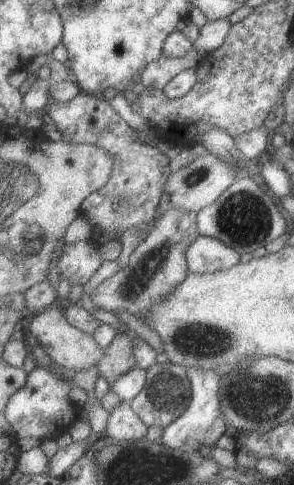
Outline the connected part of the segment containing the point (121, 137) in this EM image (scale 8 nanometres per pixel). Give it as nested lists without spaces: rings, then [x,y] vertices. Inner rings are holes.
[[[82,93],[68,103],[53,101],[47,110],[49,117],[55,122],[54,125],[57,130],[62,133],[64,142],[96,145],[100,149],[108,151],[115,161],[115,169],[112,177],[110,177],[110,182],[84,199],[81,214],[86,215],[94,225],[102,228],[104,232],[118,232],[119,235],[127,229],[143,228],[153,219],[156,221],[156,217],[161,212],[161,206],[165,201],[164,187],[172,177],[170,159],[156,145],[148,145],[146,141],[142,141],[140,133],[128,125],[127,122],[124,122],[120,113],[103,96]]]

